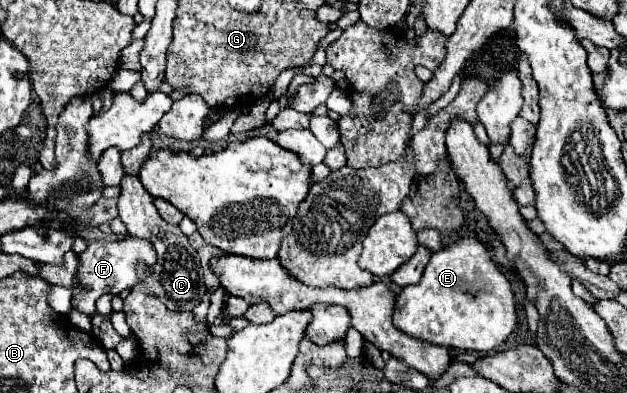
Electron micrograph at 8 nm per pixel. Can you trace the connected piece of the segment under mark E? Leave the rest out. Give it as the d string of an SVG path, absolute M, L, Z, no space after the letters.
M463 238L435 252L419 284L405 286L395 298L393 324L411 338L445 348L493 352L513 332L517 322L509 280L499 272L487 248L477 238Z

